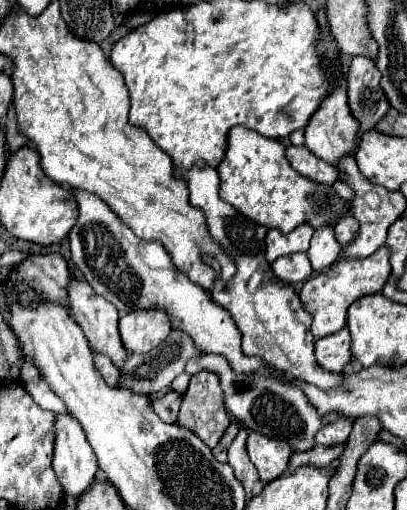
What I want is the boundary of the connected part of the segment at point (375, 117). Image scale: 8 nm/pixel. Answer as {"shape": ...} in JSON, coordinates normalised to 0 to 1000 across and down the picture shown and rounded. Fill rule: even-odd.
{"shape":[[[867,112],[853,139],[853,190],[862,225],[882,237],[877,269],[921,253],[961,210],[931,159],[936,139],[921,131],[921,120],[902,112]]]}

